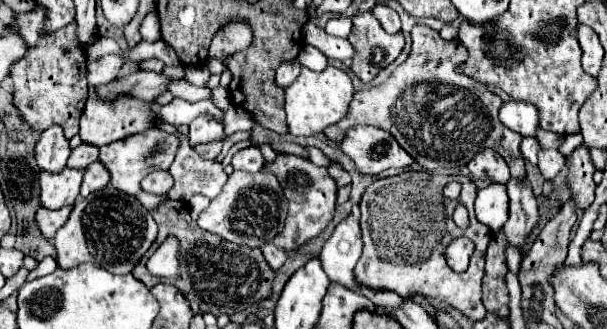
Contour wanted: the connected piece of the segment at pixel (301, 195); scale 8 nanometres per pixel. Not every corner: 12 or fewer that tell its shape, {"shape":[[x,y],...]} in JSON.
{"shape":[[279,153],[263,171],[289,201],[285,251],[319,235],[333,219],[337,183],[327,167]]}

